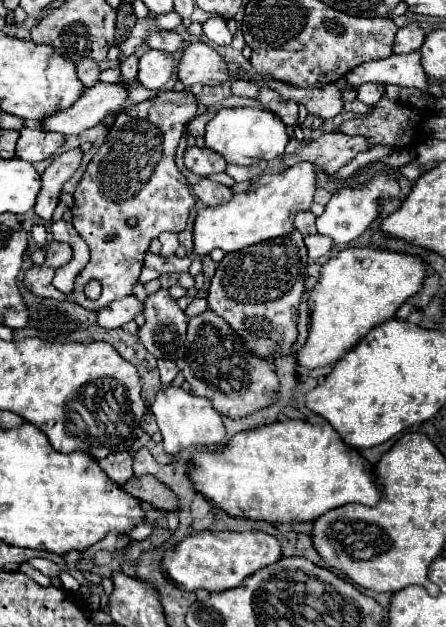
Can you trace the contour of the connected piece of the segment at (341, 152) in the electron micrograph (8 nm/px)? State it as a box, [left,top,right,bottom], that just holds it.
[282,131,368,175]

